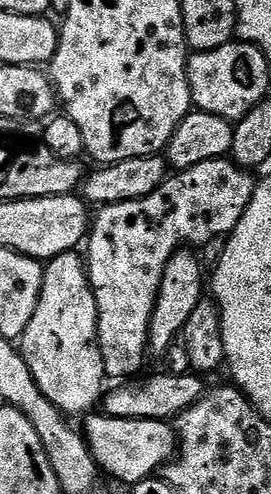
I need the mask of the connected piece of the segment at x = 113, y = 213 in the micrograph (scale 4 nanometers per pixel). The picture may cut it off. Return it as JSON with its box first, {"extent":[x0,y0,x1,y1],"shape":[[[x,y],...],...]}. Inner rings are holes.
{"extent":[83,157,255,381],"shape":[[[229,157],[203,161],[166,178],[161,187],[147,197],[110,203],[92,216],[83,258],[89,273],[89,287],[97,302],[97,344],[103,357],[105,374],[110,380],[129,381],[142,374],[141,366],[149,351],[149,322],[167,261],[171,261],[182,245],[209,243],[216,235],[228,237],[232,233],[233,226],[243,217],[253,196],[255,179],[249,175],[252,174],[238,167]]]}

